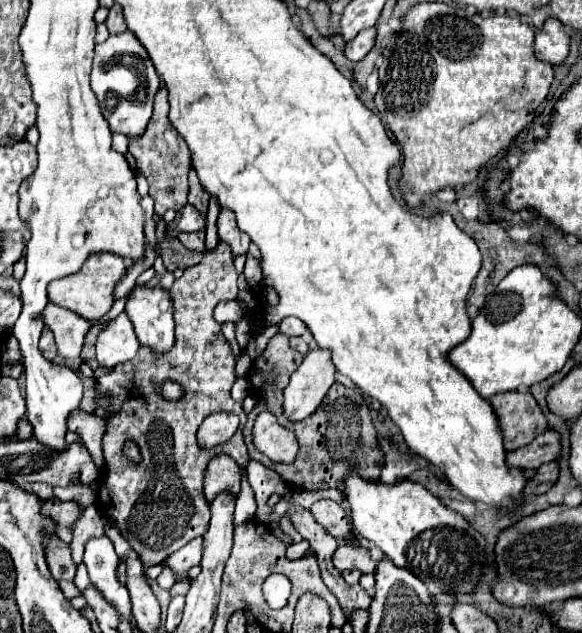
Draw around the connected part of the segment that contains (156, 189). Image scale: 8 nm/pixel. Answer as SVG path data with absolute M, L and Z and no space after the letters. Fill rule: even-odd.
M161 86L159 92L155 94L155 102L153 102L153 118L145 128L145 134L131 140L129 138L129 152L135 156L137 162L137 170L147 178L149 182L149 194L155 198L155 212L159 216L163 216L169 208L171 210L181 210L187 202L187 172L191 168L191 152L185 144L185 140L169 126L171 122L167 120L167 88ZM141 140L149 140L145 146L141 146L141 150L137 150L137 144L141 144Z

